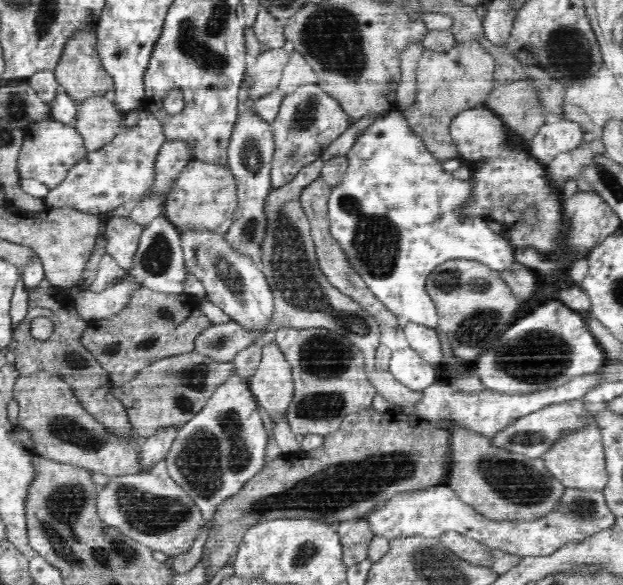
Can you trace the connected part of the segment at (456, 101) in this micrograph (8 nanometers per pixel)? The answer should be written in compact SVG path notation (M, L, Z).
M467 39L466 42L455 43L446 51L424 49L416 75L416 98L410 108L401 111L403 120L421 136L434 158L441 162L459 158L449 126L462 111L485 104L498 84L495 80L495 58L478 39Z

